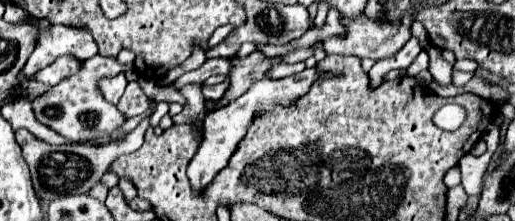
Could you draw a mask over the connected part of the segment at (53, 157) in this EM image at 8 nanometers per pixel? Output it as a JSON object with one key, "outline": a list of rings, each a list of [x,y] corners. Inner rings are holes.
{"outline":[[[150,116],[140,122],[140,126],[130,132],[124,140],[120,142],[110,142],[104,146],[88,146],[88,144],[76,144],[76,146],[52,146],[48,142],[38,140],[32,136],[28,130],[16,130],[16,140],[22,149],[22,155],[30,170],[30,176],[36,196],[40,200],[56,200],[60,196],[72,196],[72,194],[86,194],[108,170],[108,166],[120,156],[120,154],[130,154],[138,150],[144,142],[144,134],[150,127]]]}

